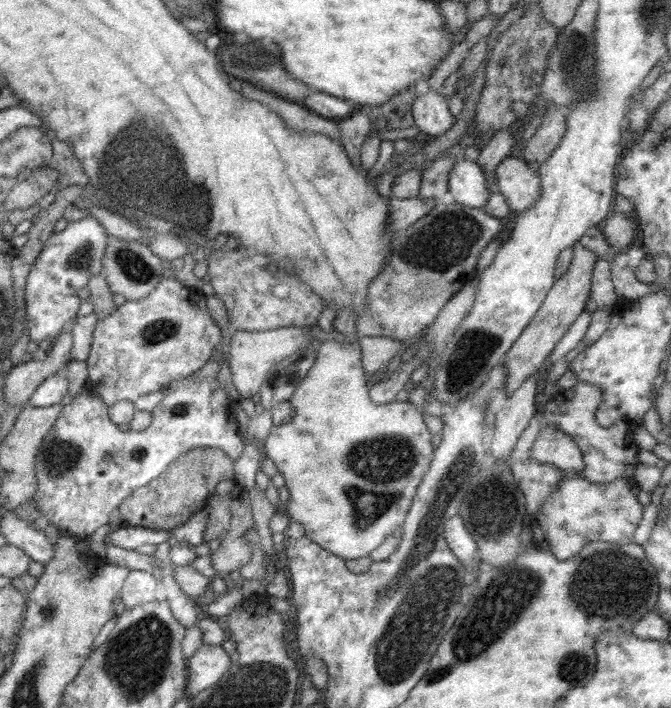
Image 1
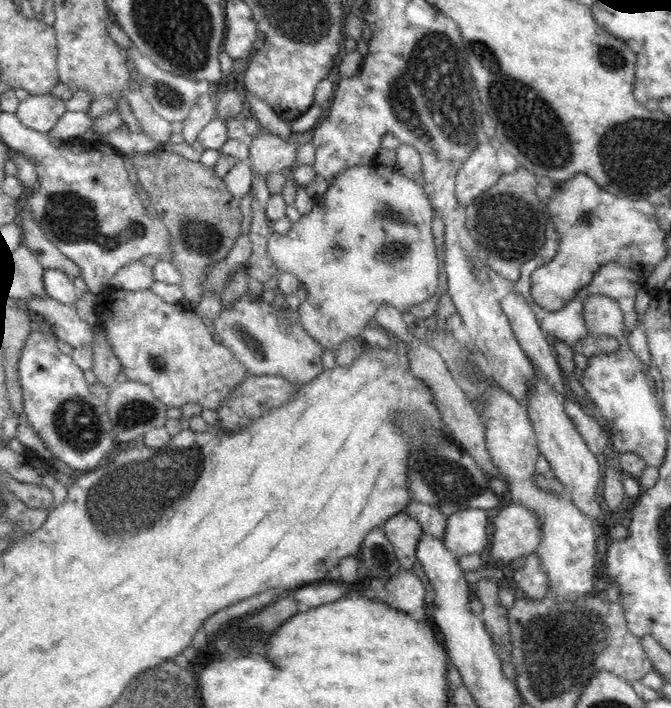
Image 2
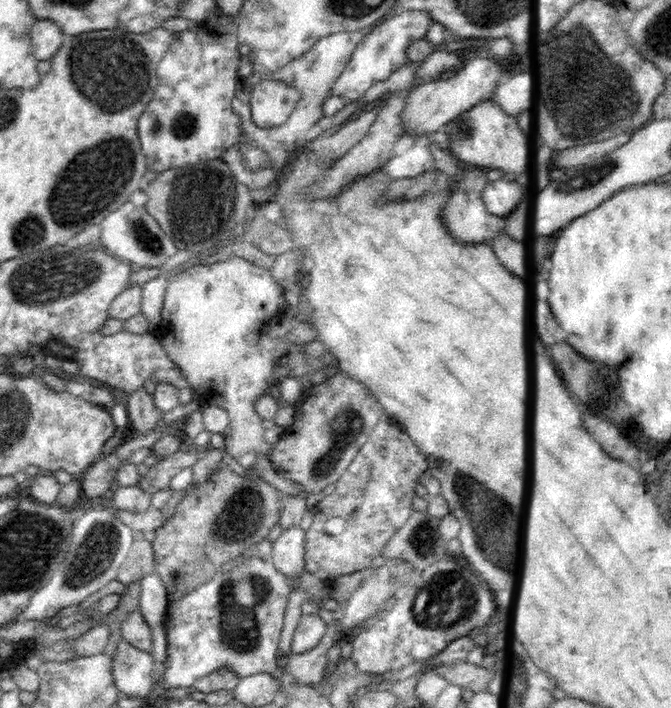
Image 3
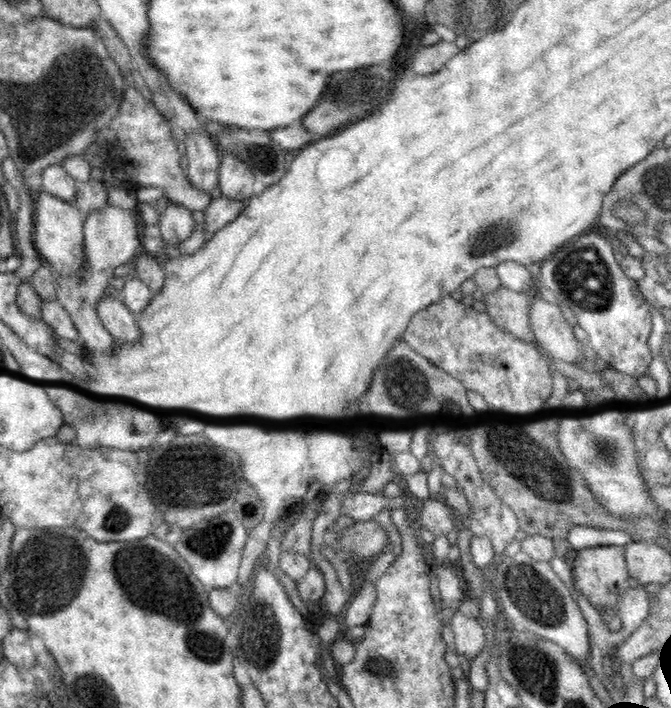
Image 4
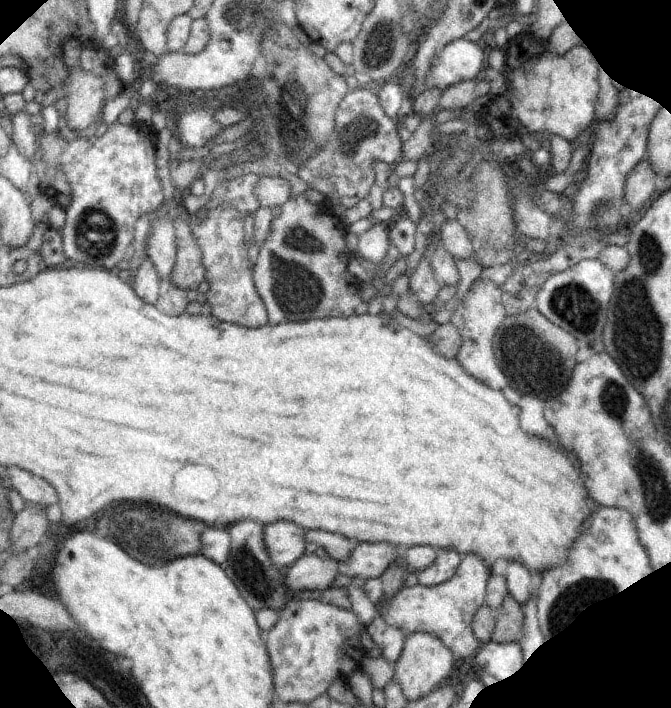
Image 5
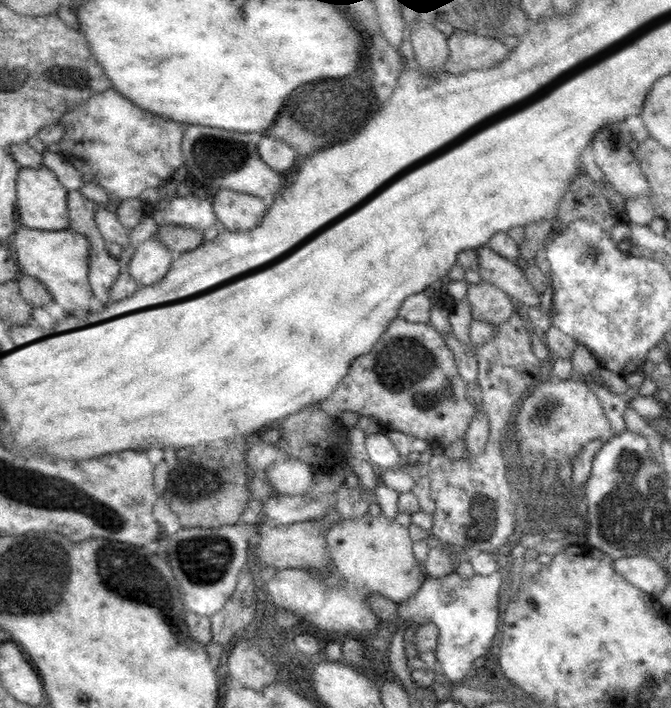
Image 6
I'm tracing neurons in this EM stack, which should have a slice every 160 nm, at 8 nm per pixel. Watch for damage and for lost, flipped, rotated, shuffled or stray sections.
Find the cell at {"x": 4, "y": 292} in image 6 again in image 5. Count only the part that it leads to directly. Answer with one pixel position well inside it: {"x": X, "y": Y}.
{"x": 508, "y": 618}

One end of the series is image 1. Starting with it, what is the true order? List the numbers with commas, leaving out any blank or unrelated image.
1, 2, 3, 4, 5, 6

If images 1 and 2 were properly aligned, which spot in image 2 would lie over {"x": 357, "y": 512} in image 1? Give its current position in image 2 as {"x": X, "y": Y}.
{"x": 374, "y": 199}

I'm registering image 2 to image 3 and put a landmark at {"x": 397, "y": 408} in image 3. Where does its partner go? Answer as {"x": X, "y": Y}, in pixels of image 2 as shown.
{"x": 277, "y": 395}

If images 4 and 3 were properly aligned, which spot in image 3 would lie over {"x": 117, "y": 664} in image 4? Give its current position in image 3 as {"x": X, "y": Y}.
{"x": 18, "y": 139}

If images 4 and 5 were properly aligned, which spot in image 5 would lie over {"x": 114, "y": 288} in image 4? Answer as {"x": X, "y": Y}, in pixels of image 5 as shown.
{"x": 428, "y": 570}

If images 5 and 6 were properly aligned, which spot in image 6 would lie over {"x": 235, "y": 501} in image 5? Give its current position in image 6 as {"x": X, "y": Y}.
{"x": 302, "y": 192}

